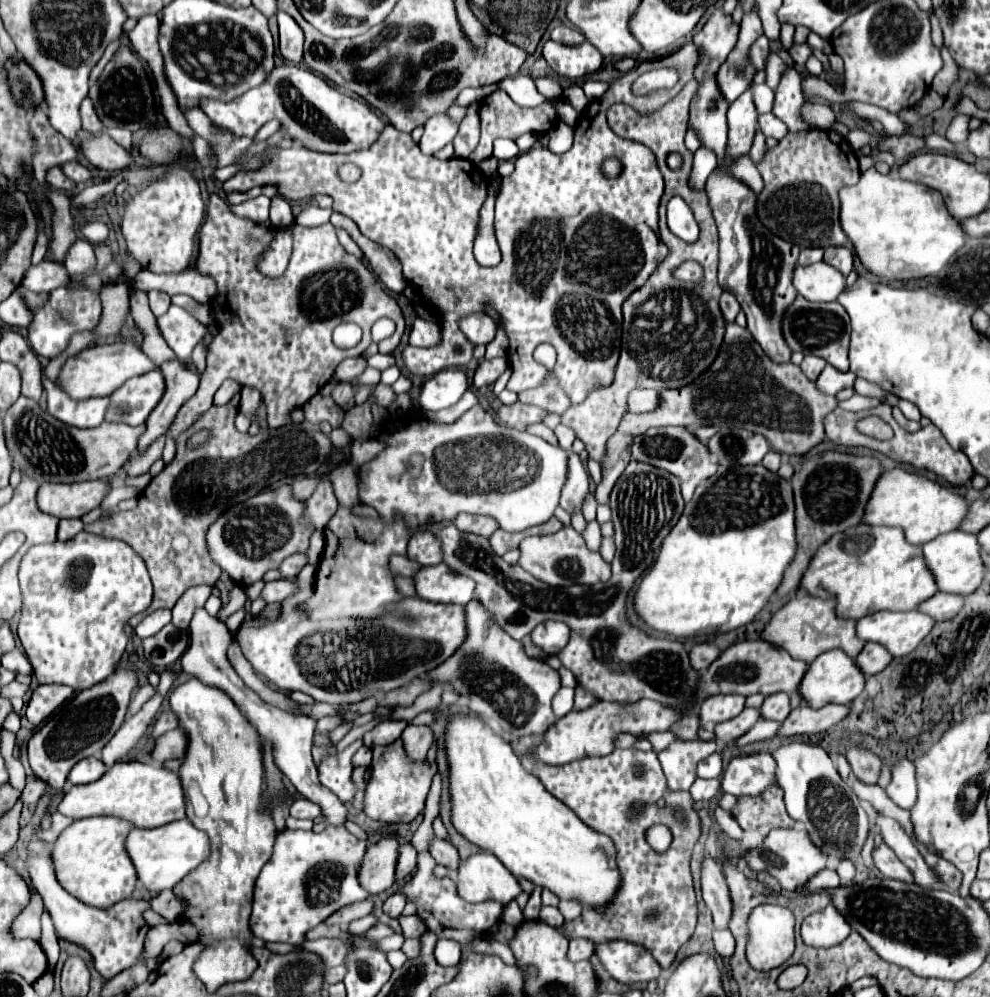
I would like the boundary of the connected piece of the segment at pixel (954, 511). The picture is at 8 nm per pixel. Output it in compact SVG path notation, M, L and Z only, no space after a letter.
M892 469L884 471L880 481L876 481L876 489L872 489L872 497L868 499L868 513L864 513L862 523L900 527L904 529L904 537L910 545L924 545L942 533L958 529L966 513L968 503L960 495L952 493L950 487L904 469Z

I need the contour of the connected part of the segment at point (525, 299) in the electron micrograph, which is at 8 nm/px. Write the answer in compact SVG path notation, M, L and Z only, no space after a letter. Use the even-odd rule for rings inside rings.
M686 43L676 53L666 55L656 61L642 61L638 67L618 77L608 91L592 101L586 111L580 115L584 119L576 125L574 145L568 153L556 155L544 149L542 145L532 147L516 159L516 169L510 177L502 179L502 189L496 199L496 217L494 217L494 237L502 251L502 261L496 267L482 267L472 255L472 245L478 231L480 221L480 205L486 199L488 179L468 159L448 159L440 161L434 155L420 153L418 143L410 133L400 133L392 125L388 125L380 139L364 151L354 151L348 155L330 155L316 153L300 147L290 149L274 149L270 159L256 171L238 171L224 183L228 191L248 191L256 185L274 185L278 195L288 201L304 201L318 193L330 195L334 199L332 209L350 217L360 231L388 247L396 253L402 263L402 271L410 285L418 287L424 303L438 309L442 321L442 343L432 349L404 349L404 363L410 373L418 377L432 377L434 373L448 367L464 367L472 359L474 345L462 335L458 329L458 319L468 313L482 313L484 305L490 303L504 321L506 333L510 337L508 361L512 367L510 391L524 391L540 385L546 377L546 367L542 367L534 357L534 349L542 343L550 343L556 349L556 367L554 373L568 393L572 403L582 403L588 393L598 387L612 385L616 361L620 357L620 337L622 337L622 303L630 293L640 289L654 269L664 259L664 243L658 239L658 203L664 193L664 177L656 165L656 155L642 143L624 139L616 135L608 121L606 111L614 103L632 105L638 113L652 113L668 103L680 89L694 79L696 69L696 45ZM658 67L684 67L680 81L672 89L656 89L648 95L634 97L630 87L642 73ZM606 157L616 157L622 163L622 173L616 179L608 179L602 175L602 161ZM352 161L362 167L362 179L358 183L344 183L338 177L338 165Z

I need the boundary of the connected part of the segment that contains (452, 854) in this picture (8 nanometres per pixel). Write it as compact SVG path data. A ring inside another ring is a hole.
M438 837L434 839L434 843L430 847L430 853L432 853L432 857L436 859L438 865L442 865L442 867L446 867L450 871L456 871L458 865L460 865L460 855L458 855L456 847L452 843L448 843L448 841L438 839Z

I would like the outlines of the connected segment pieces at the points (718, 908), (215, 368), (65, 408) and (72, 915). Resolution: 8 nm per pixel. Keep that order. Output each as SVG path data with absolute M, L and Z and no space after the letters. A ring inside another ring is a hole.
M708 853L704 857L704 867L702 867L702 897L706 901L706 907L712 911L714 927L728 929L732 919L732 899L722 869Z
M210 193L208 213L206 213L204 225L200 229L200 251L198 251L198 259L196 259L196 263L192 263L192 267L198 273L210 275L216 281L218 293L210 301L210 307L212 307L212 315L214 315L216 327L218 327L218 335L214 337L214 341L210 345L210 355L206 357L208 367L206 367L206 373L200 375L198 391L182 405L172 427L168 429L168 433L172 437L178 437L204 411L210 409L214 393L218 391L222 381L228 377L242 383L242 385L258 387L258 391L262 393L262 397L266 401L268 425L272 429L282 427L282 425L290 423L290 411L296 407L302 407L310 397L314 397L332 379L334 369L344 359L358 357L366 351L366 347L372 343L370 329L378 319L390 317L396 323L396 331L392 335L394 343L392 343L392 339L378 343L382 353L392 353L404 333L404 317L402 317L398 303L382 291L382 287L374 281L370 271L366 267L362 267L362 263L354 255L344 251L344 247L340 245L340 241L336 237L336 229L332 227L332 223L324 223L320 227L296 225L294 227L294 249L292 249L288 269L284 271L282 277L276 277L276 279L264 277L256 271L254 247L252 249L250 249L250 245L244 245L244 247L240 245L240 249L234 247L234 229L256 229L256 223L242 219L242 217L236 217L234 213L230 213L228 203L218 193ZM344 321L352 321L352 323L360 325L360 329L362 329L360 345L346 349L346 351L338 349L332 343L334 327Z
M42 367L42 381L44 381L44 389L48 393L48 413L52 413L52 417L64 421L66 425L84 427L84 429L98 427L104 421L104 415L106 415L106 409L110 403L108 397L74 401L44 375L44 367Z
M30 841L28 845L30 859L28 859L28 875L32 879L32 885L44 899L44 907L48 913L52 913L52 921L56 927L56 933L60 939L74 943L82 949L86 949L92 955L94 969L104 977L112 979L114 975L134 967L138 961L142 961L144 953L144 939L148 933L148 923L144 921L142 913L150 909L148 901L136 901L136 899L124 899L116 903L110 909L94 909L88 907L80 901L76 901L70 893L64 893L60 889L60 883L56 881L54 867L52 867L52 857L44 841Z

